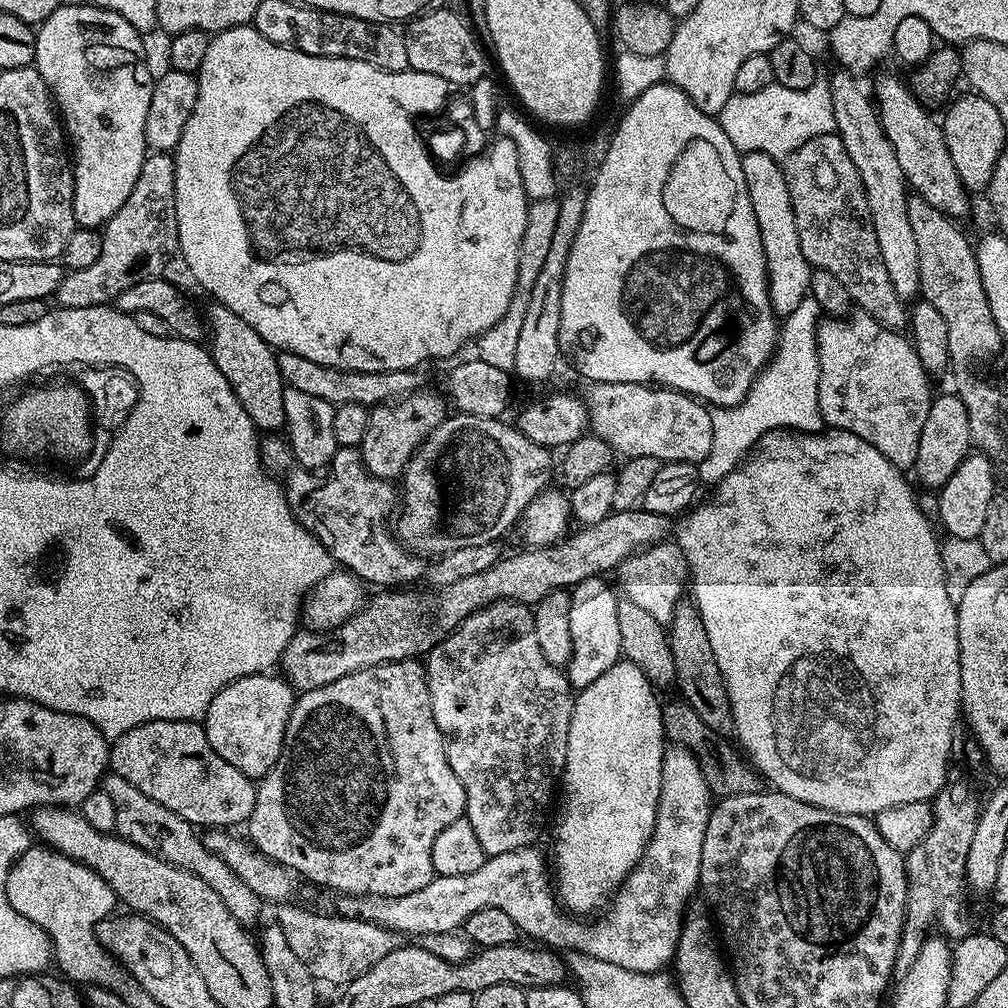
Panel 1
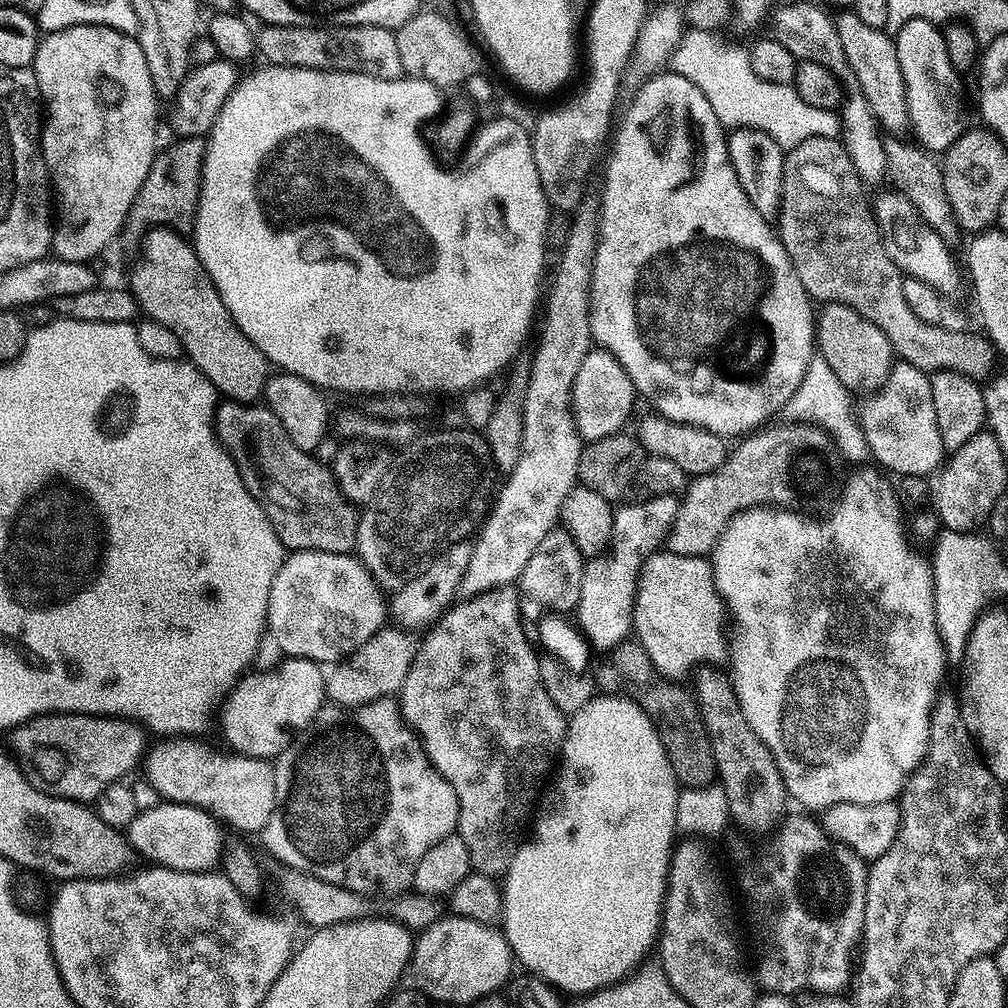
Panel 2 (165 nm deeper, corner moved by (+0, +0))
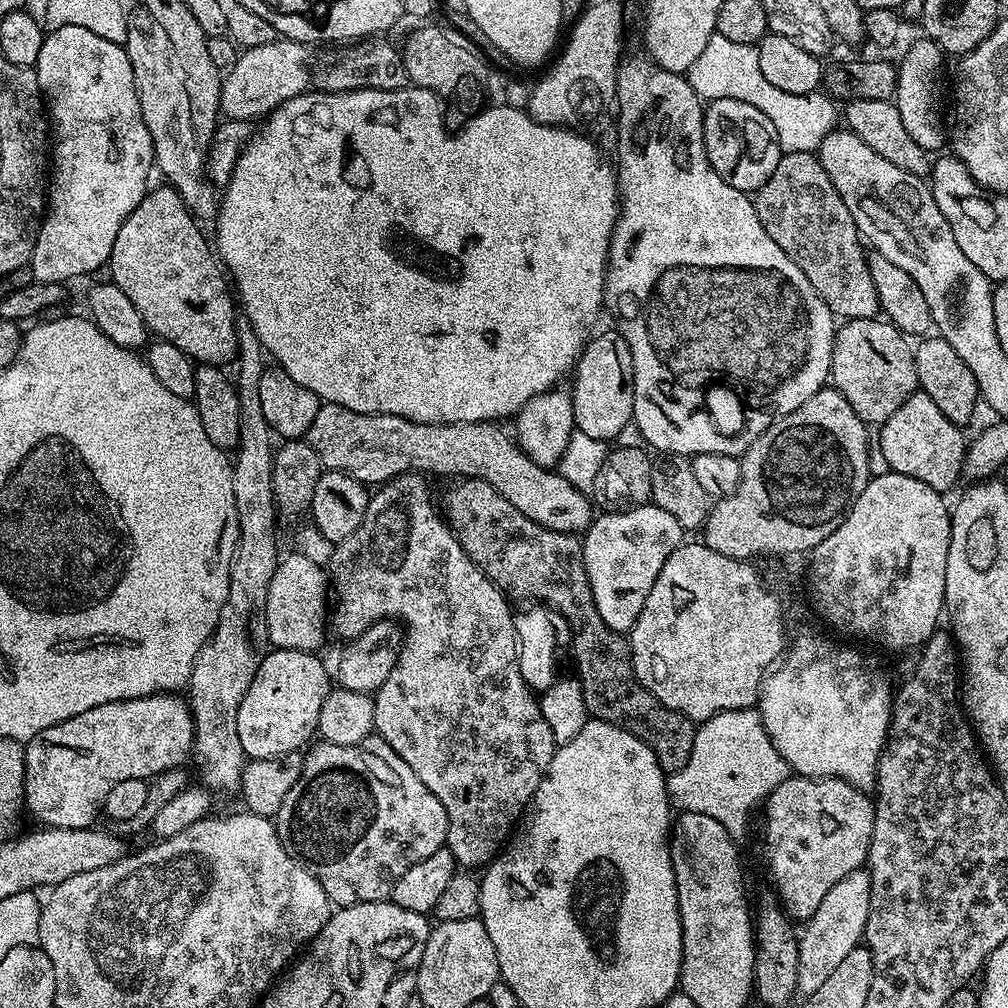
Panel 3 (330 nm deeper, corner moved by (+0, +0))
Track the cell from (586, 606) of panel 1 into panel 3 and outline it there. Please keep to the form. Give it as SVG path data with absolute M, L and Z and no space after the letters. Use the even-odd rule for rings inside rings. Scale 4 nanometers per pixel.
M654 503L639 504L637 508L608 510L605 516L597 515L583 533L584 565L586 578L590 582L590 590L594 590L594 606L598 606L600 620L606 622L616 632L631 633L638 614L642 614L642 606L646 602L646 594L650 594L650 586L654 586L654 578L658 578L658 570L666 566L666 558L679 548L686 533L678 526L671 514L666 514Z

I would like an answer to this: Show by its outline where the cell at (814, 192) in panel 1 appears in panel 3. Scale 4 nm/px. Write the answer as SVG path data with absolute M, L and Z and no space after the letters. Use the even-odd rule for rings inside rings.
M816 152L783 153L778 166L774 166L774 174L770 174L770 178L766 178L766 182L754 193L754 203L762 226L766 226L766 234L770 234L770 238L774 238L774 242L778 242L778 246L782 246L784 253L796 263L798 270L802 270L802 274L806 274L806 282L810 282L810 286L814 286L818 298L822 298L822 302L826 302L826 306L832 311L833 317L843 318L844 320L874 320L881 315L878 290L874 290L874 278L870 278L866 248L862 243L860 231L856 229L856 223L852 217L852 209L846 206L846 202L842 202L838 190L834 190L834 182L830 182L830 178L826 174L826 170L822 166L822 162Z

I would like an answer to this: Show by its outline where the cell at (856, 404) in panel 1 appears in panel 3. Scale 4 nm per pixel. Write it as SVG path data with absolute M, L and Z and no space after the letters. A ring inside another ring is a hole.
M917 391L910 398L906 398L906 402L902 402L902 406L898 406L898 410L894 410L894 414L890 414L887 422L879 425L880 441L882 442L882 454L886 454L886 462L889 469L898 474L910 474L910 478L918 478L918 482L926 482L926 486L930 486L935 492L947 493L947 488L952 488L956 484L956 479L961 479L964 471L964 450L966 447L966 436L962 433L961 425L950 422L950 418L946 418L946 414L942 414L942 410L938 410L938 406L934 406L932 401L925 392Z

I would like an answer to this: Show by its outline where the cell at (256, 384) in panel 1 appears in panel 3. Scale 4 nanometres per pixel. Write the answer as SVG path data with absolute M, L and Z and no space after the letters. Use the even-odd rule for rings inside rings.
M153 187L134 206L130 218L122 222L118 238L114 238L114 250L110 263L113 266L113 284L138 306L144 323L159 339L168 340L178 350L185 352L196 364L227 365L227 360L237 355L236 318L238 308L226 279L225 269L214 251L213 245L200 233L201 225L188 213L188 207L175 188Z

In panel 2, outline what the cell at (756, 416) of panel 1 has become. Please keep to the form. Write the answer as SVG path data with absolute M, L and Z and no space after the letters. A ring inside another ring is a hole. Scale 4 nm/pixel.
M819 354L813 355L810 366L806 366L806 374L794 390L790 402L786 402L783 415L792 422L803 422L806 424L817 424L824 428L840 450L840 455L852 466L864 466L869 463L870 453L866 434L862 434L862 426L858 419L857 409L854 407L853 397L838 382L834 370L826 363L826 358Z

